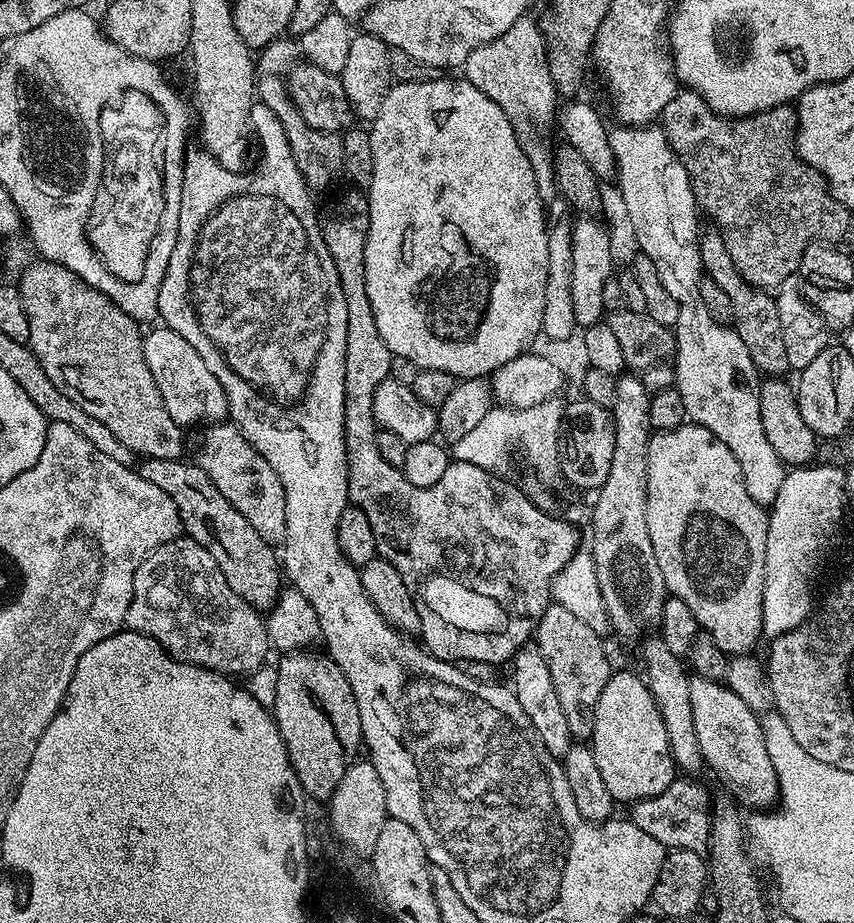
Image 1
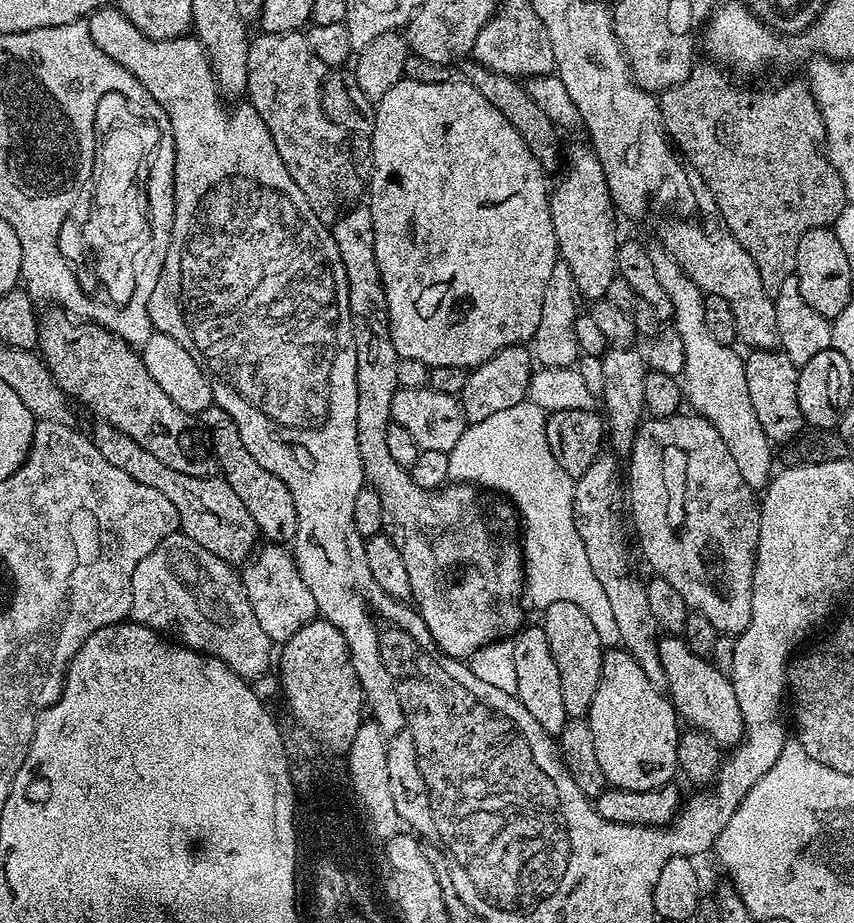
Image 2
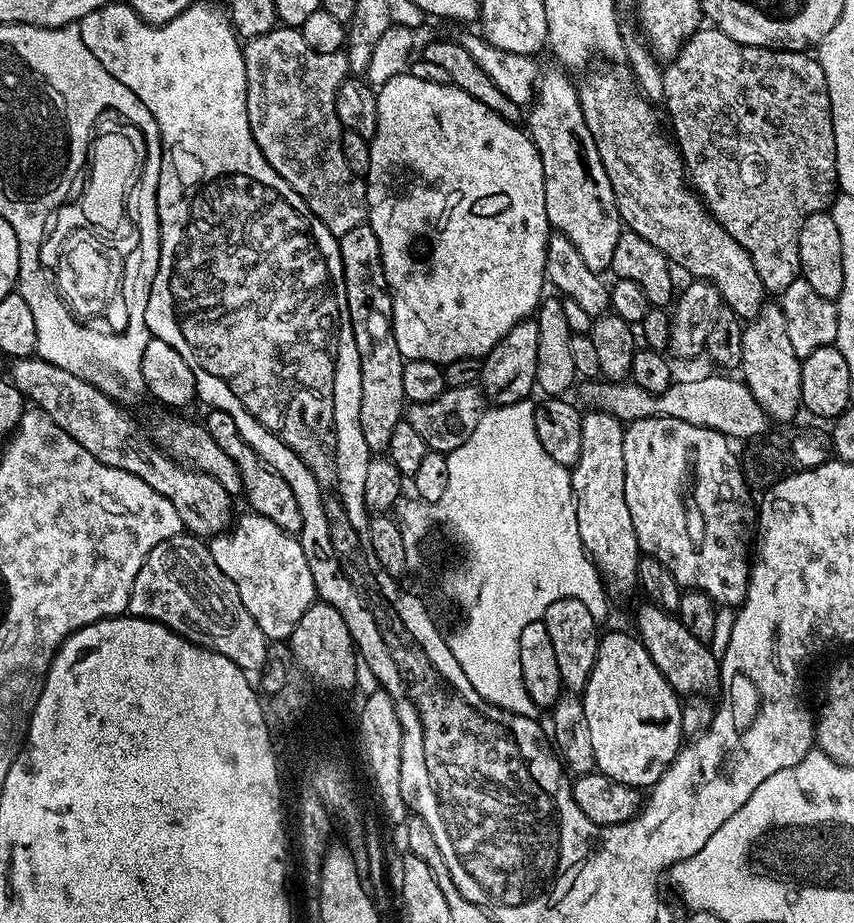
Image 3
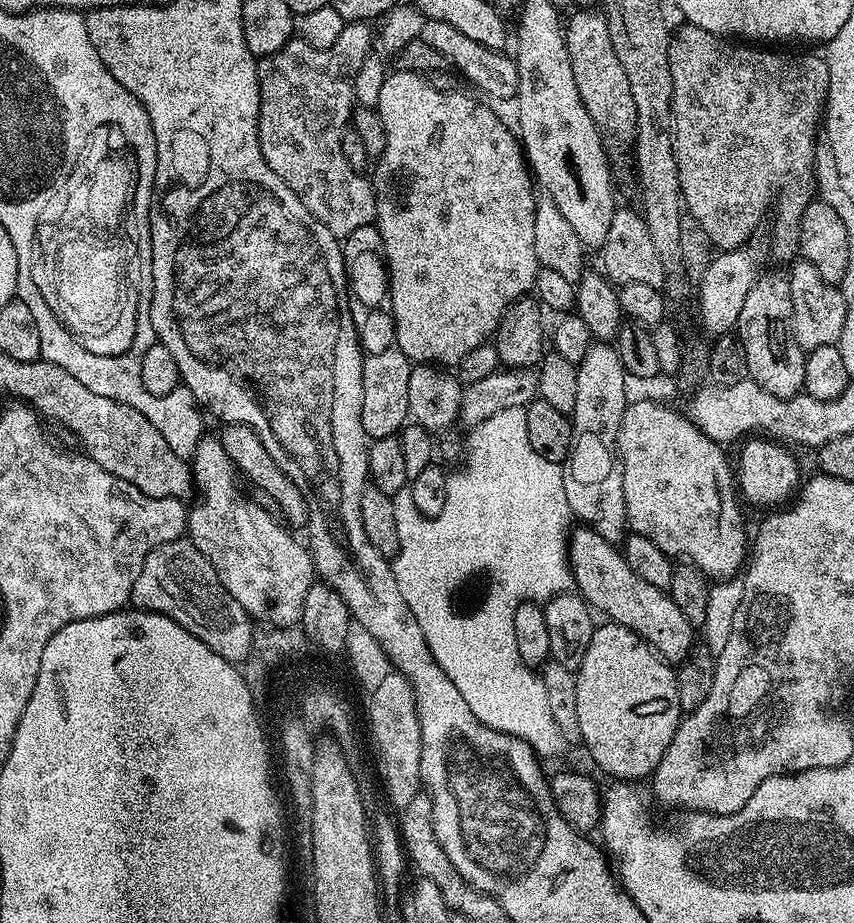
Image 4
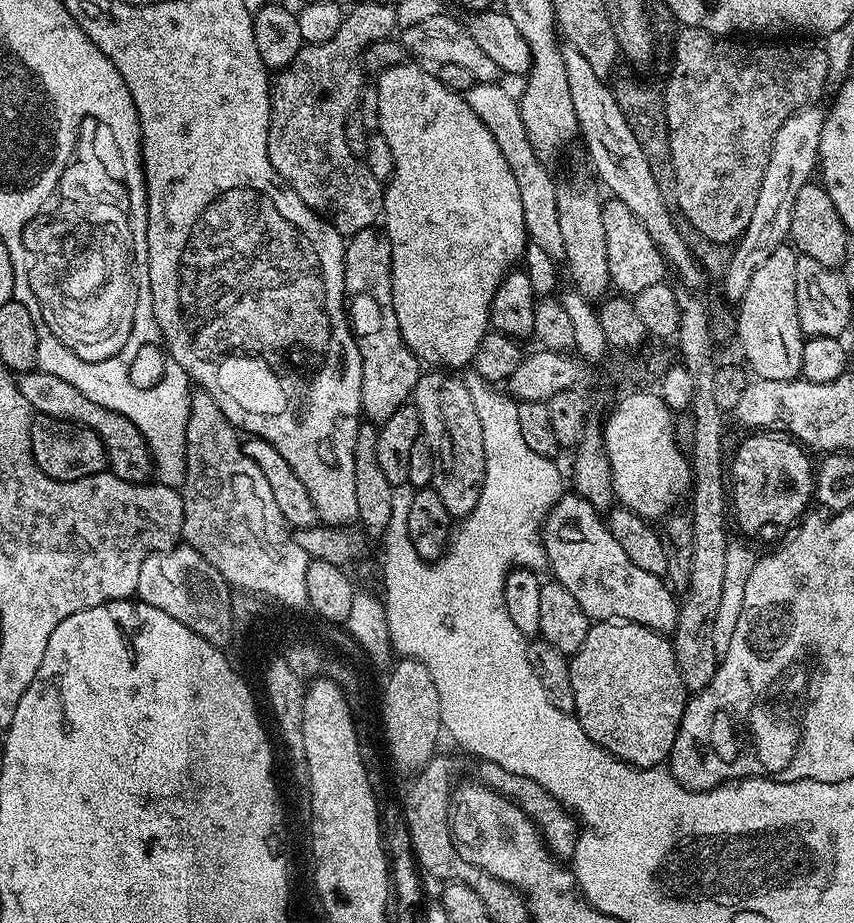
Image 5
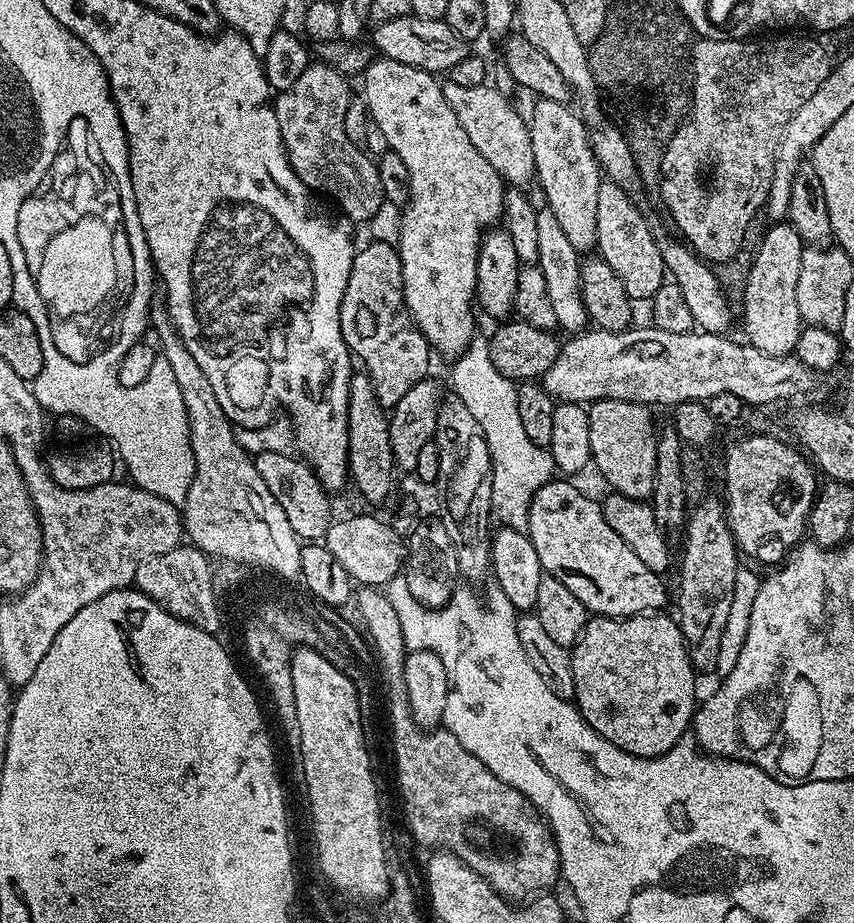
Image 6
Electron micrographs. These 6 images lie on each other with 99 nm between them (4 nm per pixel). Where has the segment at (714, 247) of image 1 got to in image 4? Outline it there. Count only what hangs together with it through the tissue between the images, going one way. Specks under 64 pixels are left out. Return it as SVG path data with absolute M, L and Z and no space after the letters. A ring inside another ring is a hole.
M576 12L566 20L564 41L570 54L570 66L574 66L574 82L578 82L578 94L601 133L608 135L609 132L616 140L631 141L636 135L634 95L618 62L605 17L596 12Z

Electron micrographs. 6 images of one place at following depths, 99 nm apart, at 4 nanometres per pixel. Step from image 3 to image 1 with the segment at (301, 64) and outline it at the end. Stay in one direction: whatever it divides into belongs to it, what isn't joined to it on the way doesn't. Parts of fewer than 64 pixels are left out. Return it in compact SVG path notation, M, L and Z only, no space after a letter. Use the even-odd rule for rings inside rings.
M292 38L278 39L267 44L265 48L259 49L254 60L256 96L259 103L270 106L270 110L278 114L278 122L282 122L282 130L286 130L286 142L290 142L296 169L308 183L309 189L328 188L336 179L341 179L344 170L344 141L339 135L314 130L314 126L310 126L306 118L302 118L302 114L297 110L288 92L286 79L288 73L297 67L296 56L298 60L298 44Z

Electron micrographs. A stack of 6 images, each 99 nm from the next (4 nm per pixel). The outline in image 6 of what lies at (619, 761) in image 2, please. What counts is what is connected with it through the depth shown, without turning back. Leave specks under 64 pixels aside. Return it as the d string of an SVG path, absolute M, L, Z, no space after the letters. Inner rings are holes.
M641 614L627 618L593 615L589 619L588 625L584 627L584 633L581 634L580 639L570 649L572 653L574 686L576 687L574 703L579 708L582 718L595 732L602 734L602 738L606 738L615 748L621 748L623 752L628 752L631 756L650 757L666 754L676 743L685 739L692 722L692 717L698 707L698 699L696 700L696 679L698 679L698 673L691 664L690 654L684 645L682 630L671 615L670 617L660 615L664 614Z

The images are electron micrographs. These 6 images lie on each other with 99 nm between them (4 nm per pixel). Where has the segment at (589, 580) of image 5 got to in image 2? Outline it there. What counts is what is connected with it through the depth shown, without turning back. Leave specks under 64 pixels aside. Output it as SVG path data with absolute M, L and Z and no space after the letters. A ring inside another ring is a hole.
M680 634L661 635L658 652L659 657L662 658L666 692L672 701L672 707L678 713L679 719L681 721L689 720L688 724L693 729L705 732L721 749L731 750L735 748L744 738L745 726L740 699L734 694L734 686L729 673L718 670L709 657L694 654L694 650L690 650L686 646L684 637Z

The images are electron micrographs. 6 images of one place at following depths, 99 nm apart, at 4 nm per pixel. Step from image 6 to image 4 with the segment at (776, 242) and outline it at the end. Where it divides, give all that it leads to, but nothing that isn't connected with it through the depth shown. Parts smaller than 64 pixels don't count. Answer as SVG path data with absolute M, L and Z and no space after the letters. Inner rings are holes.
M766 271L750 287L735 331L746 350L748 374L753 382L780 398L801 395L804 387L804 349L798 346L792 329L792 299L787 275Z

